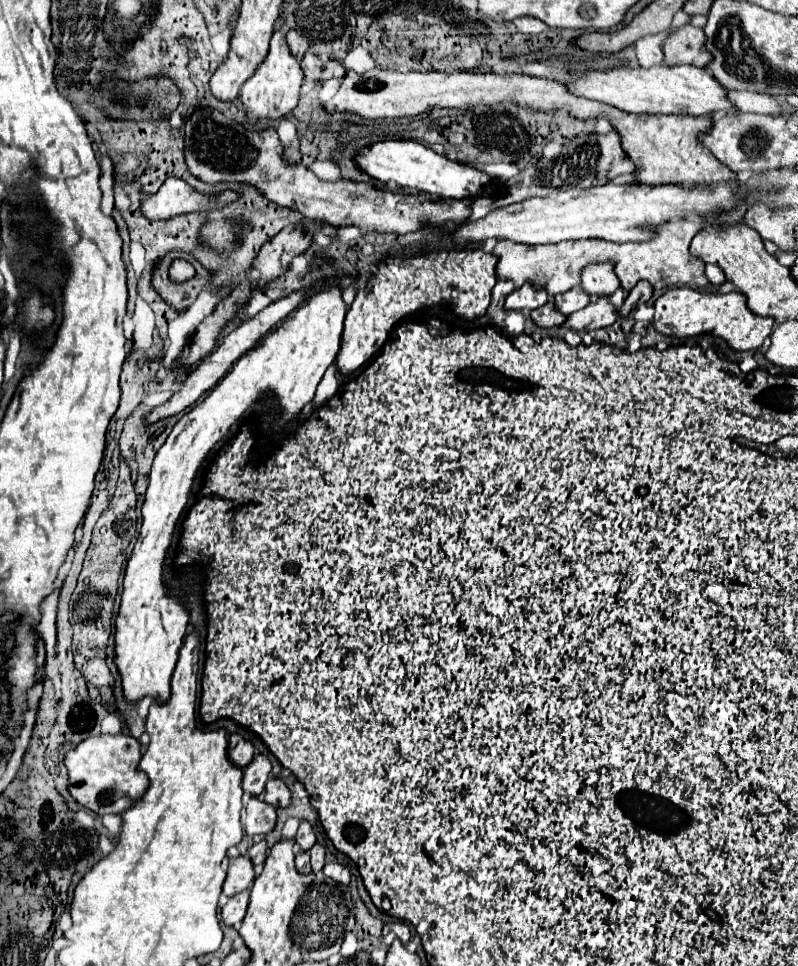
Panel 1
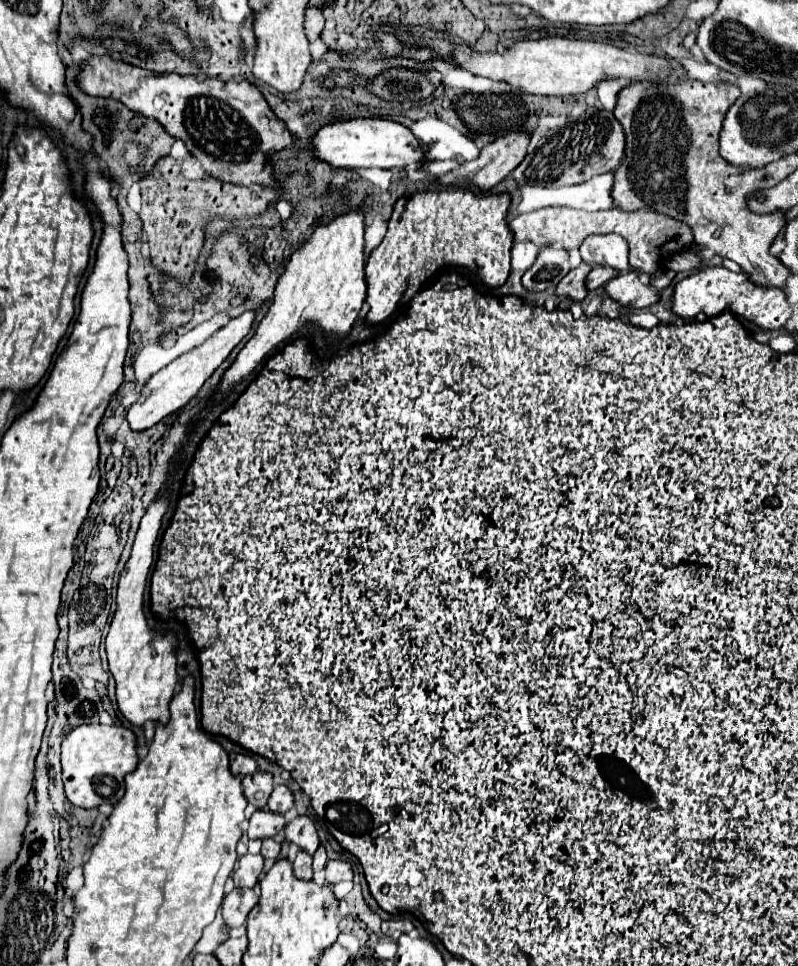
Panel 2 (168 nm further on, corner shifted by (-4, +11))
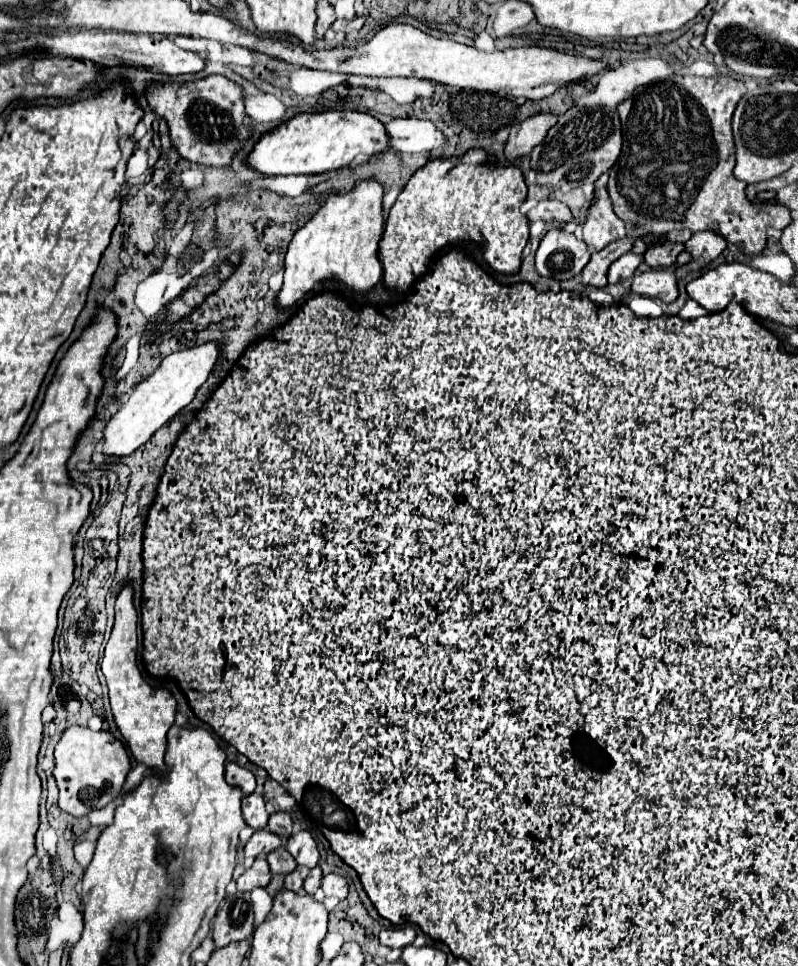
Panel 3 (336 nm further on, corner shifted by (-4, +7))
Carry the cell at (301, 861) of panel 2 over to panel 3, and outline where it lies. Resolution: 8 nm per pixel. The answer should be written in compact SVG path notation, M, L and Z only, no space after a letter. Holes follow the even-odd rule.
M296 867L296 871L290 873L290 875L284 879L284 889L294 891L294 893L300 893L302 883L304 883L304 873L306 873L306 871L302 871L300 867Z

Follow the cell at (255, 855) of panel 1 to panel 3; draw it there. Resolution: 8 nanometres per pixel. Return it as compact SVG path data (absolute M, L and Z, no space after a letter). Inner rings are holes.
M284 847L272 851L268 855L268 863L270 863L270 869L272 869L274 875L288 875L288 873L292 873L296 869L294 857Z

